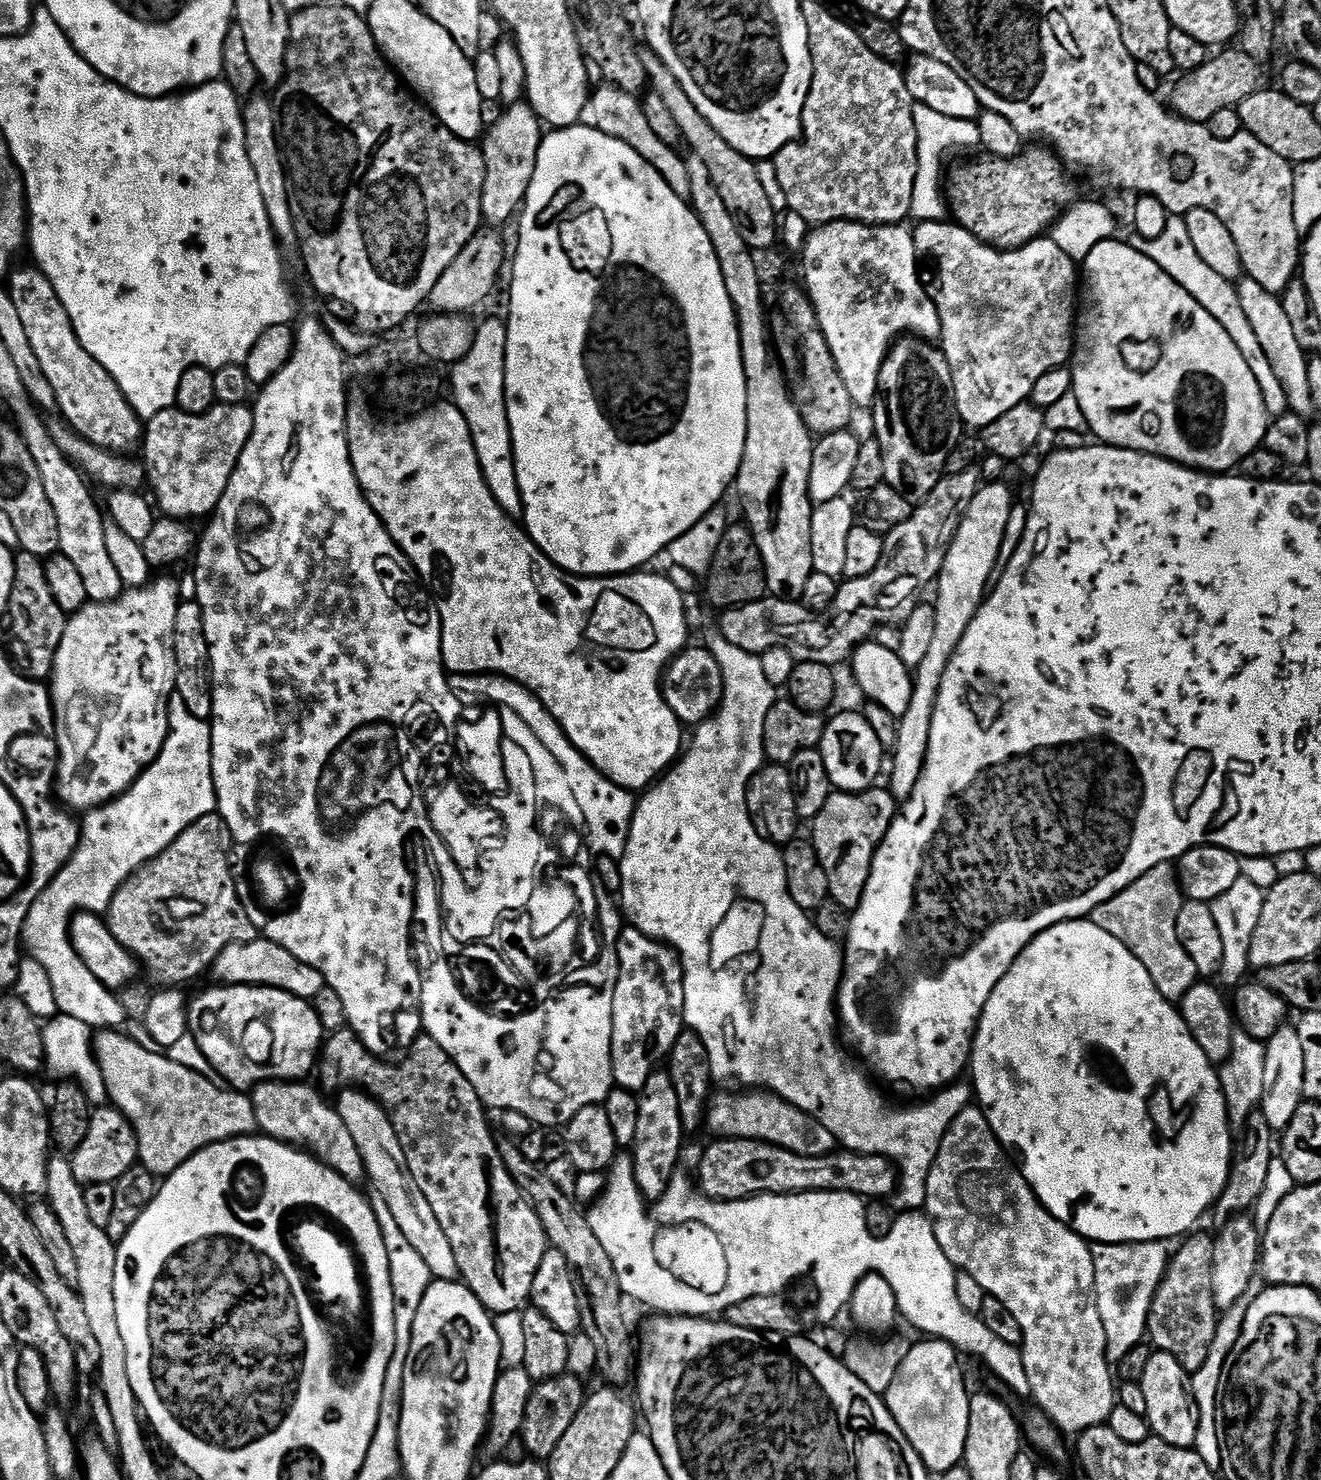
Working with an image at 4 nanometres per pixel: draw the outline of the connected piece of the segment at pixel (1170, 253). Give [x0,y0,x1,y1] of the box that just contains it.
[1130,215,1289,417]

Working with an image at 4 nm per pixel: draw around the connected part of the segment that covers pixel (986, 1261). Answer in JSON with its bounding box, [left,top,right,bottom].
[924,1106,1118,1434]

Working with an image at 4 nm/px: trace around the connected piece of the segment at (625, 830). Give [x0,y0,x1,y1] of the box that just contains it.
[448,674,637,857]

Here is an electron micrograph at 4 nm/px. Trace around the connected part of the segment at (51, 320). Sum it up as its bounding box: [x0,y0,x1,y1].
[6,266,142,454]

